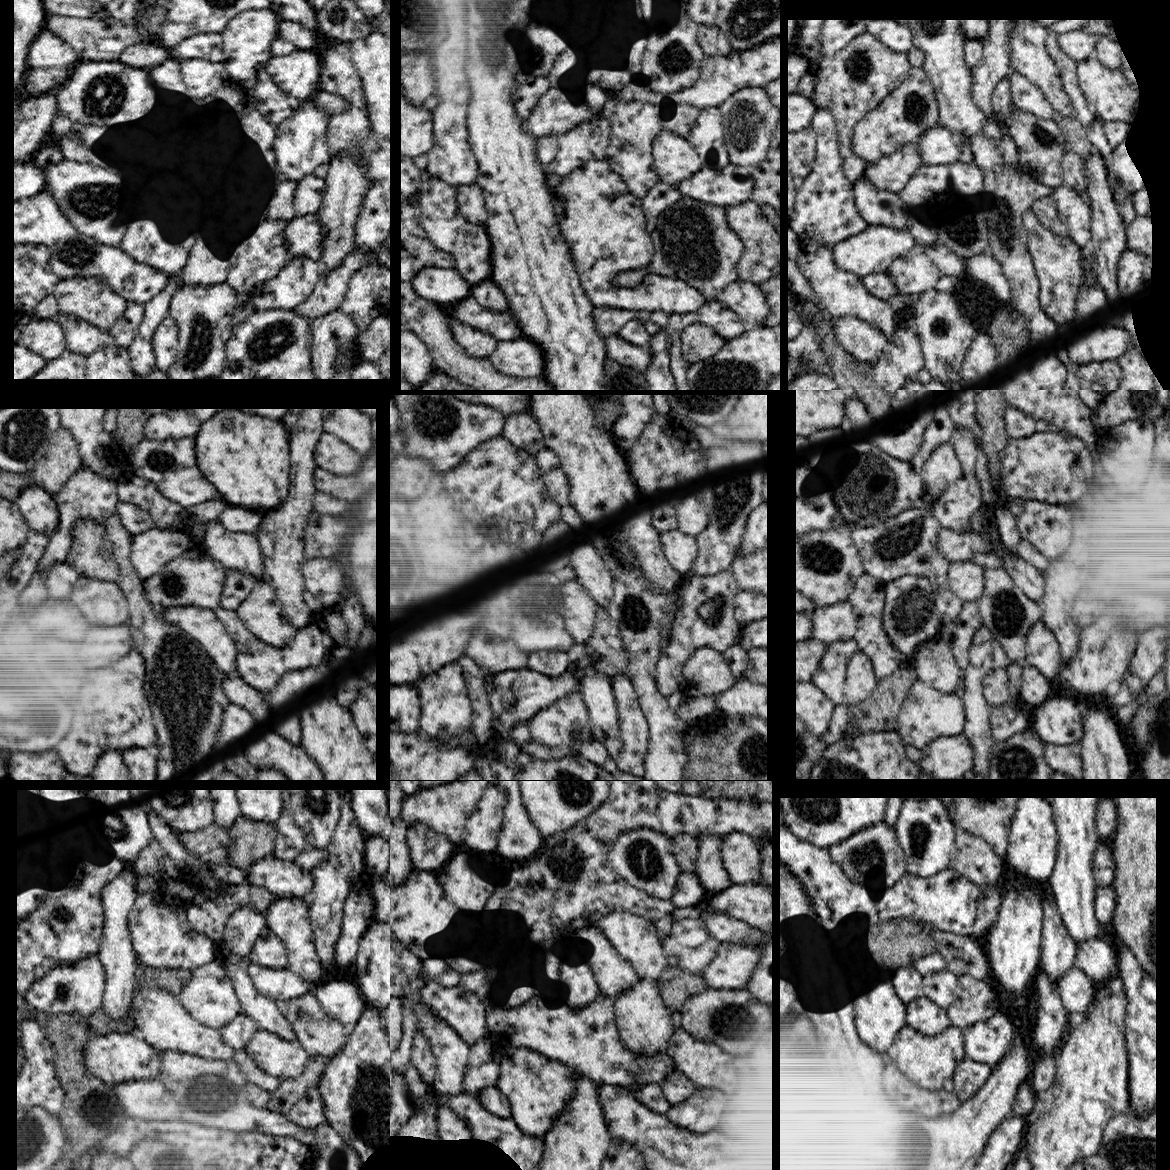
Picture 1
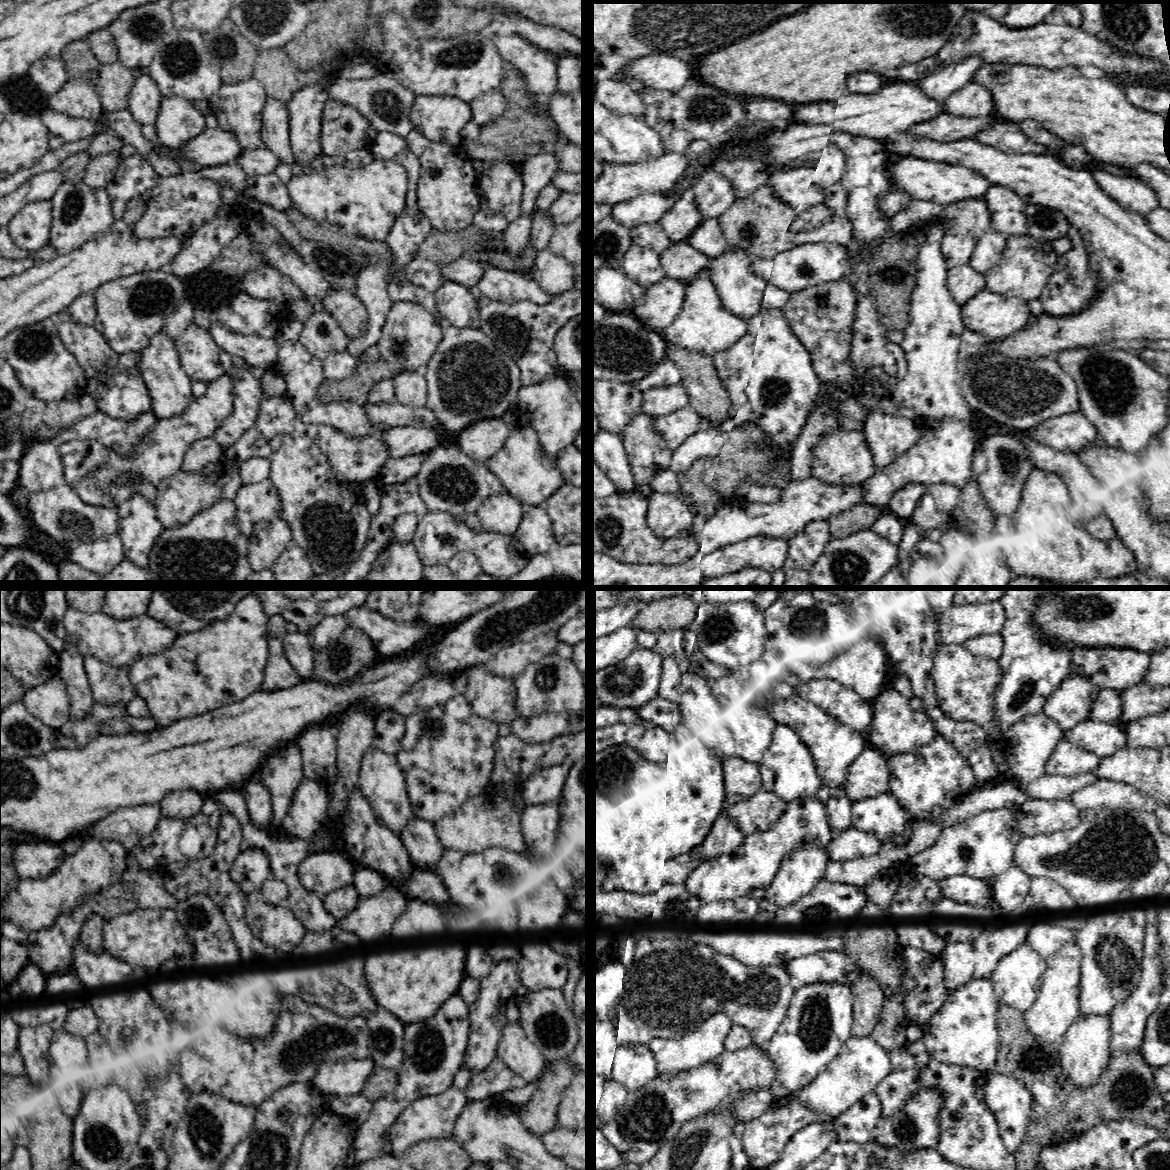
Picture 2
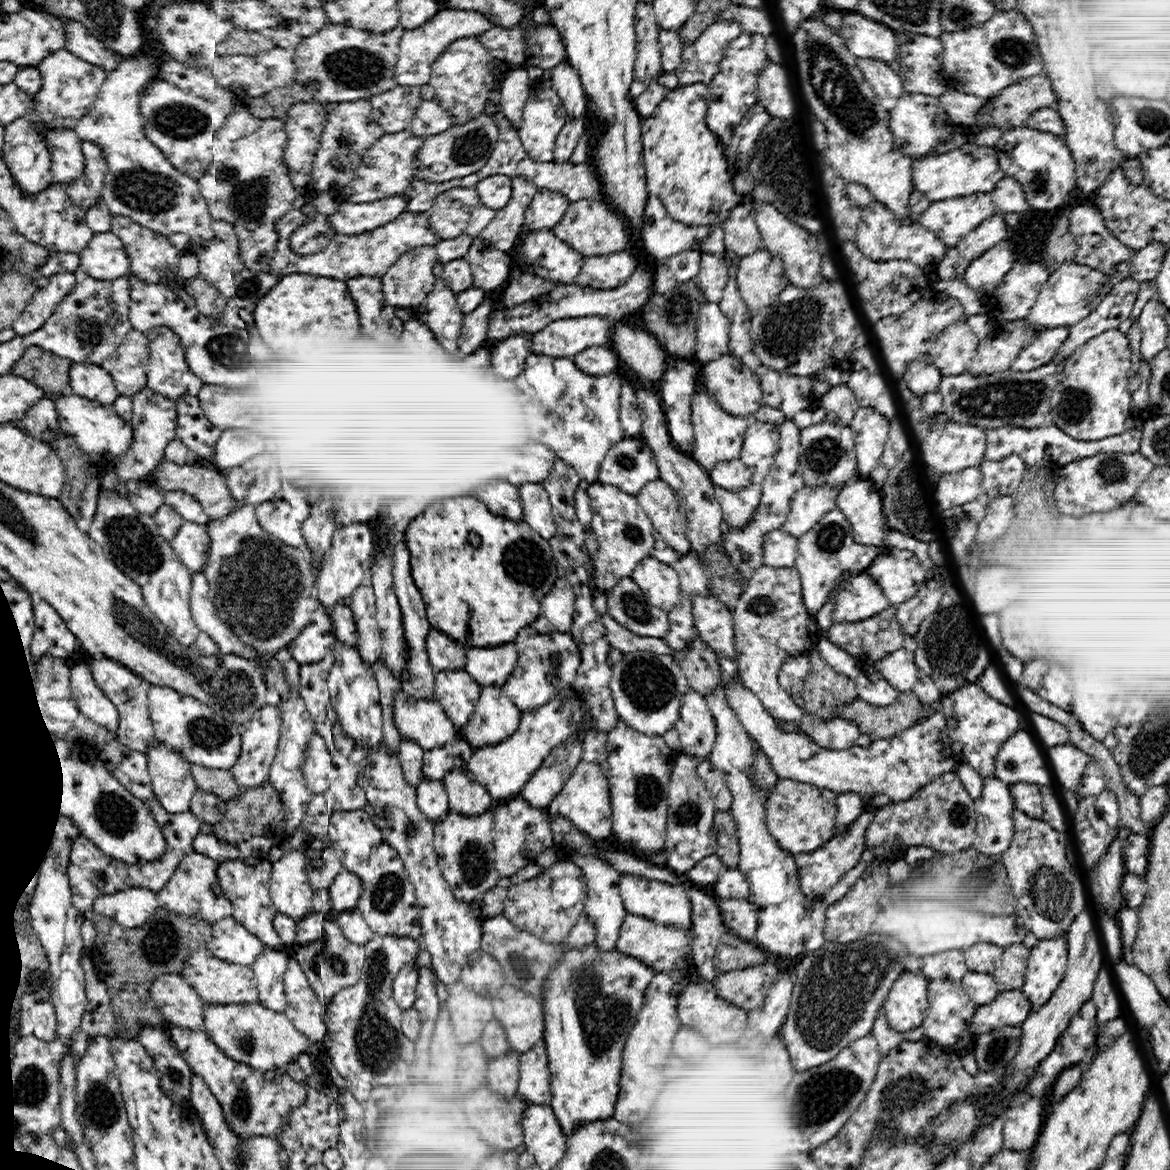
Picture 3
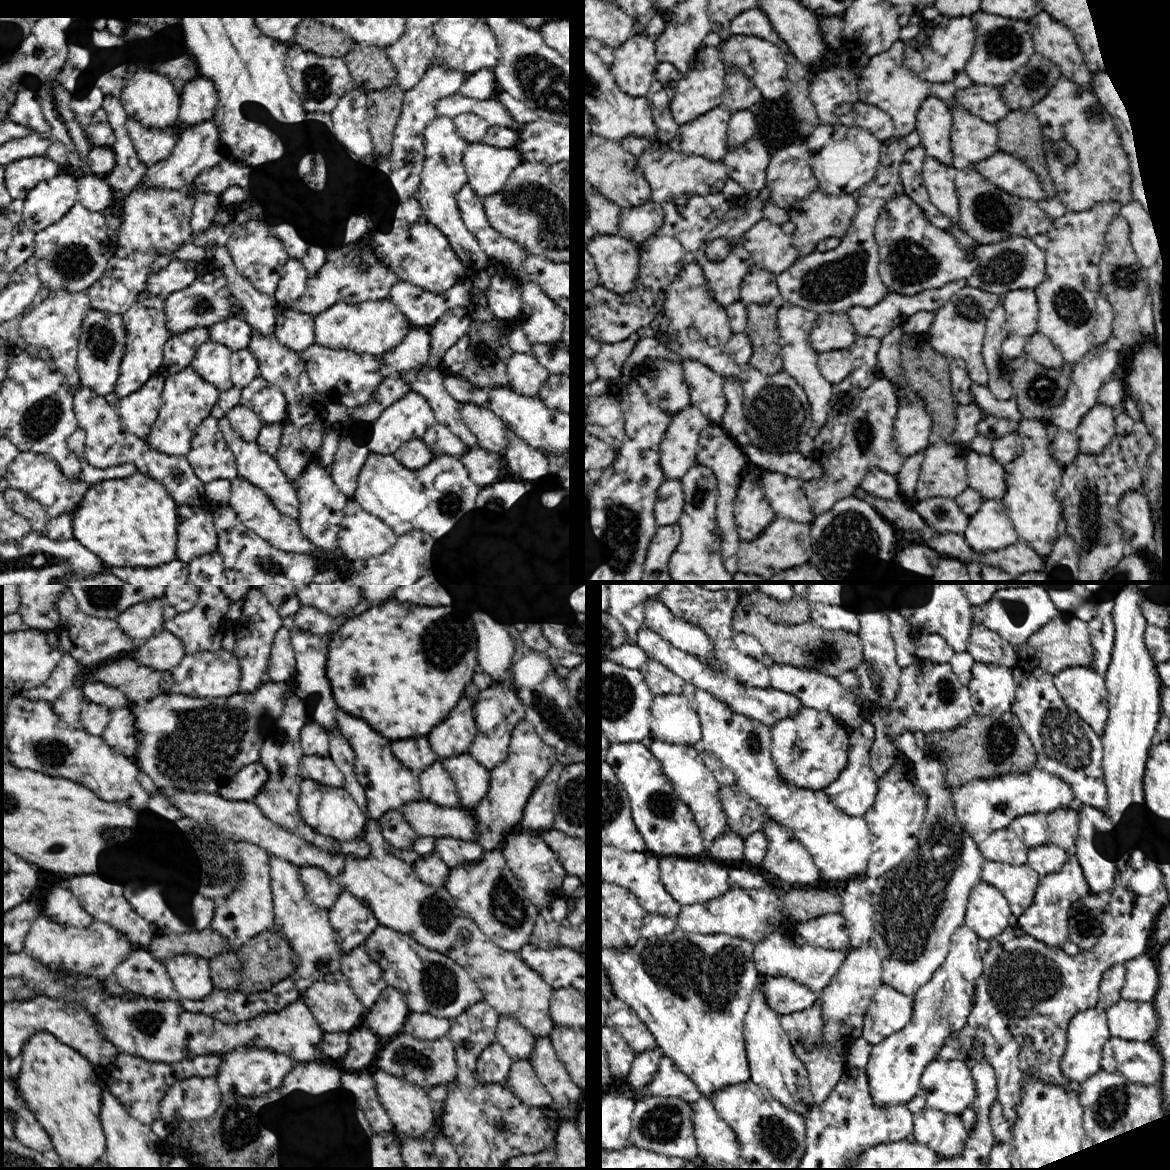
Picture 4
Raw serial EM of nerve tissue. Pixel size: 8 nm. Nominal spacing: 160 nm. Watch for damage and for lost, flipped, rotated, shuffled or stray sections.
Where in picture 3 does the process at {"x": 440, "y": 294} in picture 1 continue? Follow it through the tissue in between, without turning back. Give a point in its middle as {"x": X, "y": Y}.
{"x": 495, "y": 191}

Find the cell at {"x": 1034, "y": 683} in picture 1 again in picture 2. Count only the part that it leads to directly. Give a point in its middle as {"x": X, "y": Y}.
{"x": 680, "y": 220}

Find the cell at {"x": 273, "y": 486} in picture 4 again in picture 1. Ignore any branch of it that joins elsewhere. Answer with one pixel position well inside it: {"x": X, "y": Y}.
{"x": 340, "y": 418}

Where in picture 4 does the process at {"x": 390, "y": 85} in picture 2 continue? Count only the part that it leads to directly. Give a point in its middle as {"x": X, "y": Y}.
{"x": 1017, "y": 263}

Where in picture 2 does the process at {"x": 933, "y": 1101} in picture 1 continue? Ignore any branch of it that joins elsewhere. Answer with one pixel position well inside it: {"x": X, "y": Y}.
{"x": 1073, "y": 288}

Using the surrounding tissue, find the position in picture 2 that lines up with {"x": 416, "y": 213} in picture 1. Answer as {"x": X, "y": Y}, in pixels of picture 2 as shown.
{"x": 186, "y": 860}

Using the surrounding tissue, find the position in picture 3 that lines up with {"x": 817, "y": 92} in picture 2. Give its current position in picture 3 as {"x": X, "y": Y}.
{"x": 1161, "y": 858}

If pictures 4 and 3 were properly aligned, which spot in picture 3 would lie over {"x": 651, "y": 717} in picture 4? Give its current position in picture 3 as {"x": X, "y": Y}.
{"x": 672, "y": 719}

